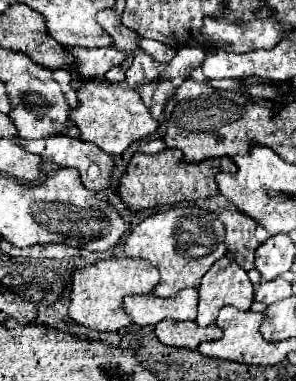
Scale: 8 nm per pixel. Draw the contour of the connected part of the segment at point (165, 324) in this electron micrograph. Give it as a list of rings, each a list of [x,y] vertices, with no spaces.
[[[162,320],[156,324],[156,336],[166,346],[184,346],[184,348],[196,350],[200,342],[218,340],[222,336],[222,332],[216,324],[212,324],[208,328],[200,328],[192,320],[184,320],[184,322]]]

